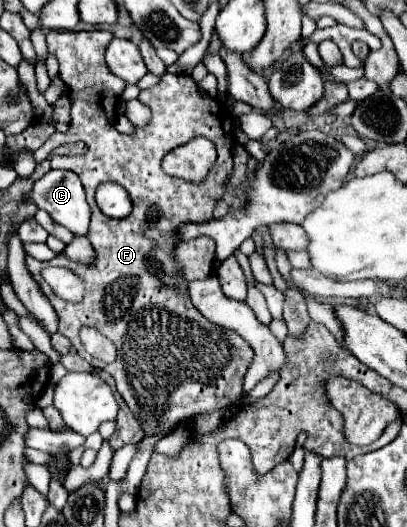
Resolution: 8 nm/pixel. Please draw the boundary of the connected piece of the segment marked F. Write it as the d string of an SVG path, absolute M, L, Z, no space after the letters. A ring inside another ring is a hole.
M49 31L47 33L47 45L49 53L57 57L59 61L59 77L69 89L71 99L71 123L67 133L53 133L45 145L41 145L35 151L35 161L41 163L51 155L51 151L63 143L83 141L87 143L87 153L79 157L71 157L69 163L51 163L53 169L69 169L79 175L85 191L87 191L87 203L91 205L91 227L89 227L89 241L97 253L97 261L93 265L79 265L65 257L65 253L59 253L59 257L51 261L37 261L31 255L27 255L27 269L39 283L41 291L47 295L51 305L55 307L59 315L59 333L71 339L71 343L77 347L79 355L89 361L93 367L103 369L111 373L115 379L119 379L117 389L119 393L127 391L127 397L123 397L137 421L141 423L145 435L171 435L179 423L185 423L187 419L195 419L201 415L211 415L215 411L221 411L243 395L243 379L247 369L253 363L253 349L251 345L235 331L219 327L215 323L209 323L203 319L203 315L195 309L195 305L189 299L189 281L181 275L181 265L175 259L175 249L181 241L179 227L183 223L207 223L213 219L213 209L217 201L225 193L225 183L229 181L229 175L233 171L233 158L231 148L235 144L233 134L233 121L225 105L221 101L211 99L207 95L201 95L197 83L189 75L175 75L165 73L161 83L155 85L155 121L151 121L145 129L137 129L132 135L121 135L115 129L115 109L117 101L125 89L125 83L117 79L107 63L105 63L105 49L113 35L109 31ZM195 137L207 137L213 141L219 157L213 169L209 171L209 177L205 183L193 185L179 179L169 179L169 175L161 169L161 159L173 151L179 145L185 145L187 141ZM101 183L119 183L125 187L125 191L133 199L133 213L127 219L109 219L105 217L97 203L95 203L95 191ZM61 265L71 269L75 275L79 275L85 283L85 297L79 303L57 299L57 295L51 291L51 287L41 279L41 271L45 267ZM81 327L93 327L97 331L103 331L107 339L111 339L117 347L117 361L107 365L101 361L91 361L91 355L83 351L83 343L79 339Z

